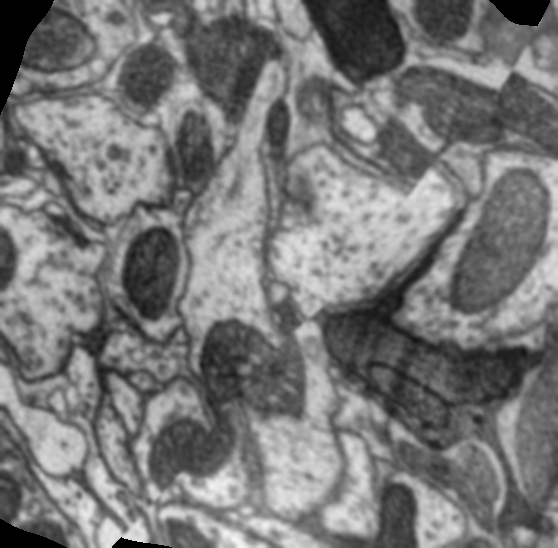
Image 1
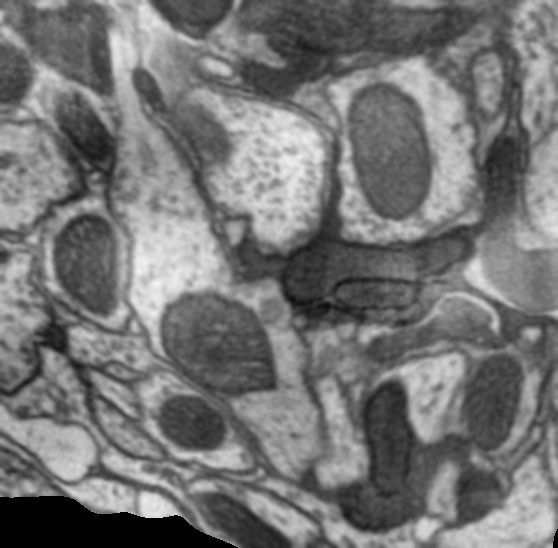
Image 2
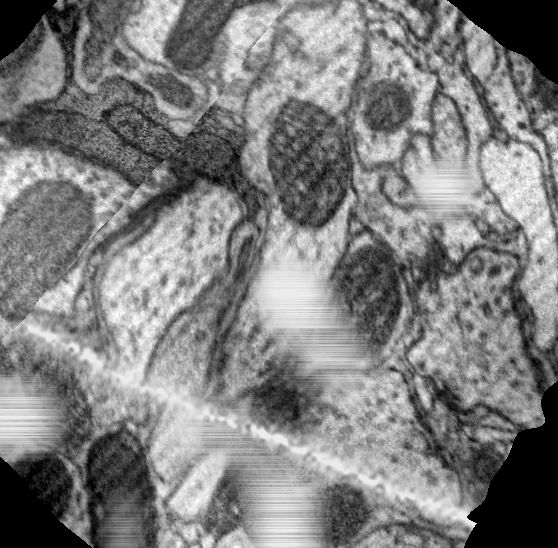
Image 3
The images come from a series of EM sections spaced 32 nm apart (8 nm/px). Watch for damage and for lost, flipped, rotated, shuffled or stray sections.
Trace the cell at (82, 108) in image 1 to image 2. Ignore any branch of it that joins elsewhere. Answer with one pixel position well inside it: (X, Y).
(7, 173)

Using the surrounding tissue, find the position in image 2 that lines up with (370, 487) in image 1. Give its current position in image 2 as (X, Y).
(348, 419)

